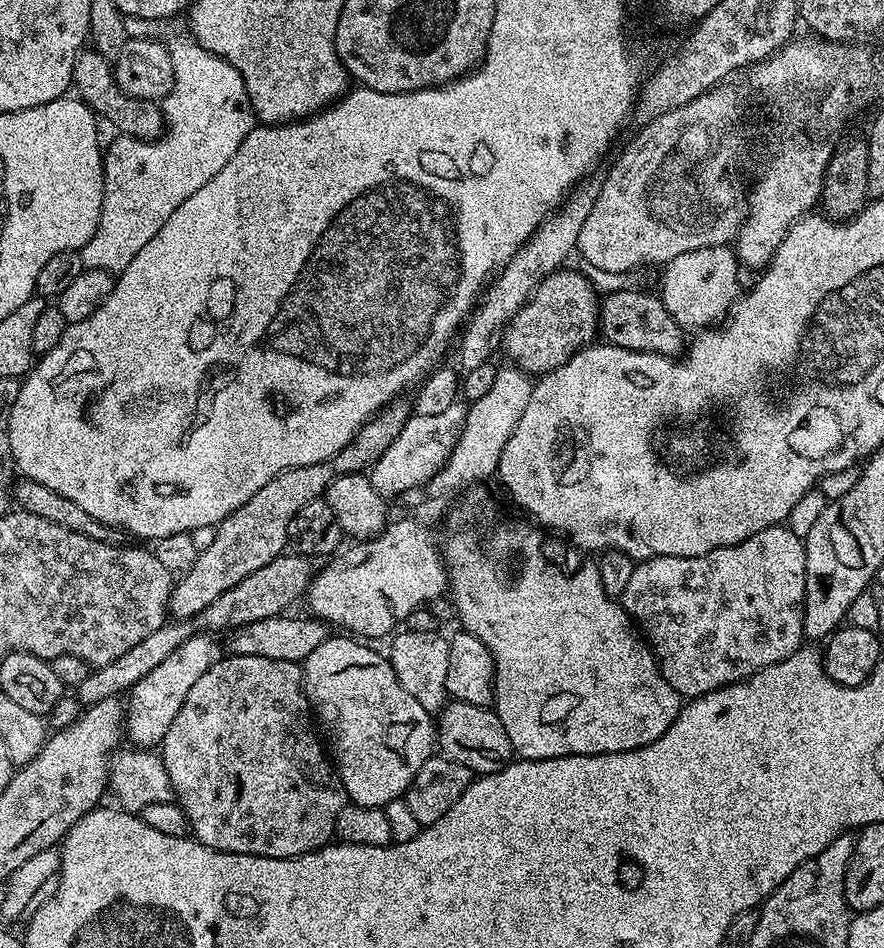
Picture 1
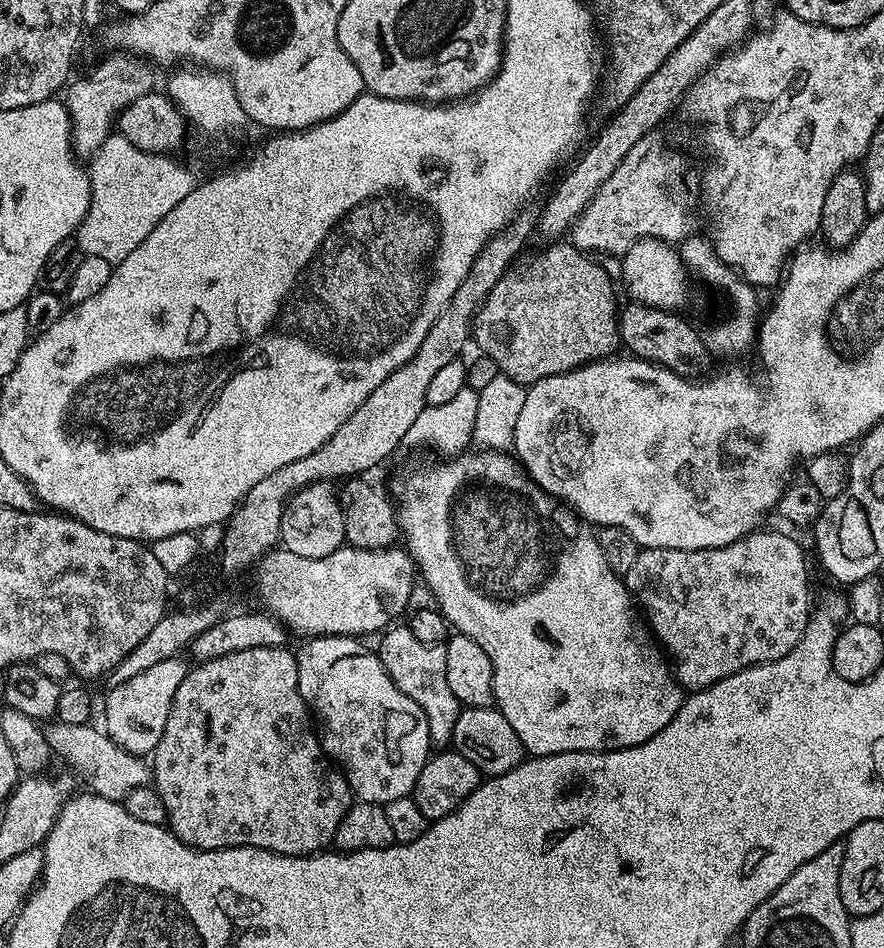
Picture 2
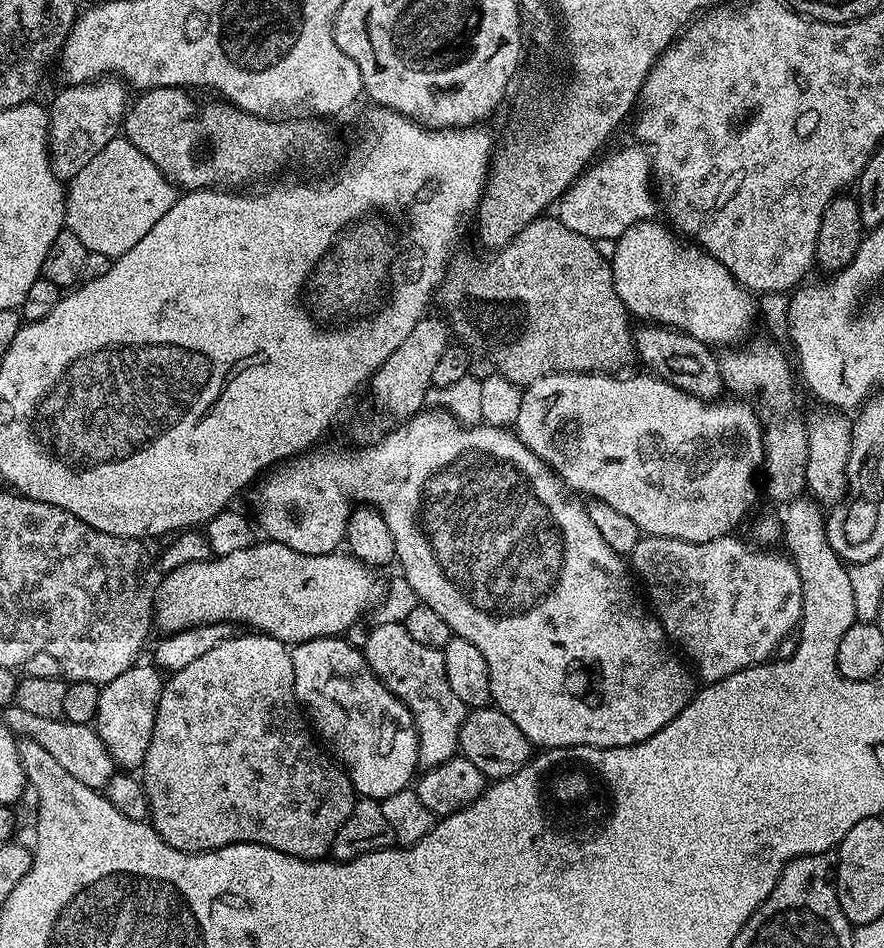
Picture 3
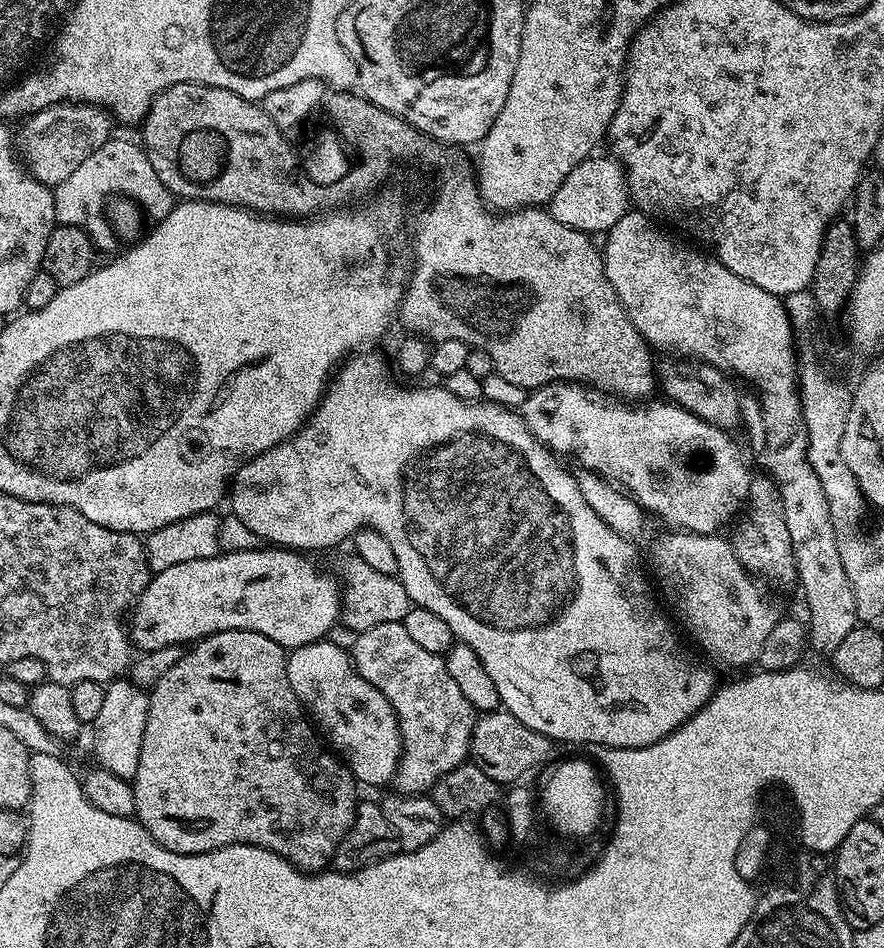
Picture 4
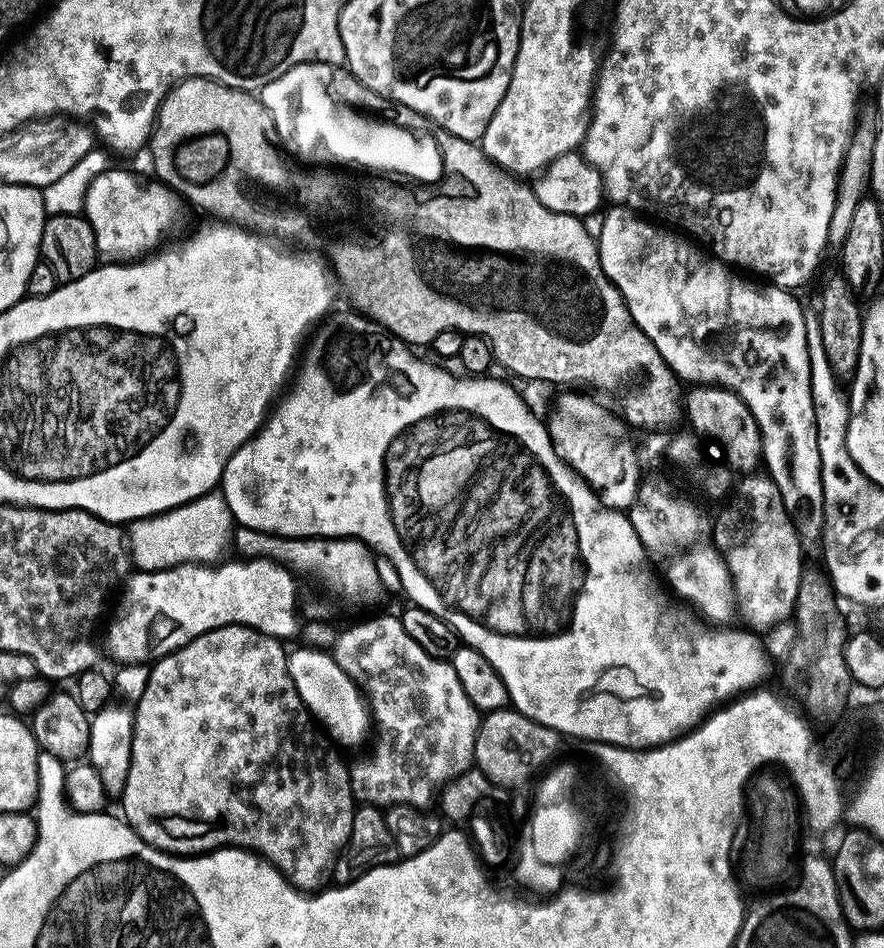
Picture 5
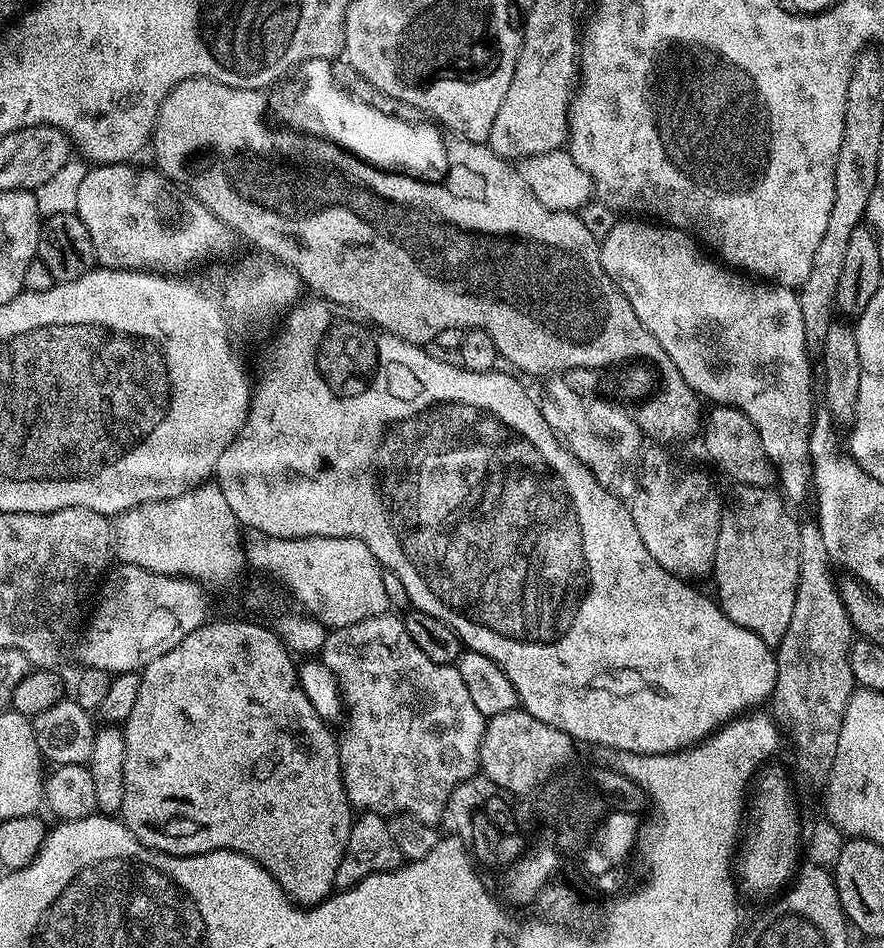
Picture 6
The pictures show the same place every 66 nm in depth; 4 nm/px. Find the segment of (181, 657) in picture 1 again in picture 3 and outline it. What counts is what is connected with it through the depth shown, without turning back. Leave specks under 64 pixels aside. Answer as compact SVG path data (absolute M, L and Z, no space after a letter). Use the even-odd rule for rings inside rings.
M137 663L126 670L126 674L118 674L114 682L100 689L94 727L120 770L143 769L146 750L150 750L150 738L154 738L154 720L164 680L161 669L144 663Z

